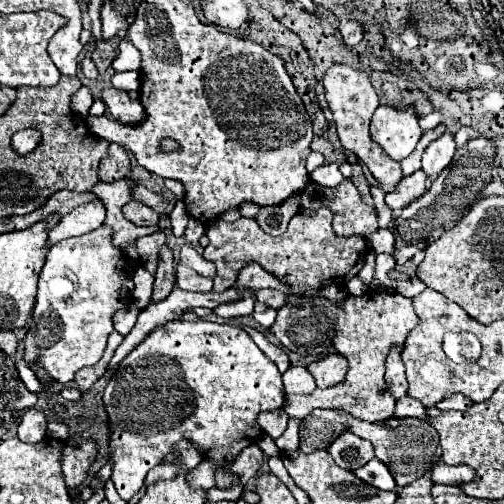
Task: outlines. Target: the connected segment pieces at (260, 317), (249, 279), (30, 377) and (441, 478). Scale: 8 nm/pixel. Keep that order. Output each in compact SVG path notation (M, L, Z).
M255 302L255 312L253 312L253 318L255 318L261 326L269 328L269 326L275 322L275 316L277 316L277 310L275 310L275 308L269 308L269 306L261 304L261 302Z
M249 264L245 266L241 272L239 272L239 280L237 284L225 292L225 296L233 302L233 300L239 300L243 290L253 290L255 293L264 288L276 289L285 293L290 292L290 288L285 286L278 278L272 274L265 274L265 270L257 264Z
M19 360L17 362L17 370L19 370L19 376L21 376L21 380L23 380L23 384L27 386L27 390L31 390L31 392L39 392L39 380L37 380L37 376L35 376L35 372L25 364L25 360Z
M437 464L431 470L431 478L433 482L445 482L445 484L463 484L463 482L471 482L475 478L475 470L467 464L459 464L459 466L449 466L449 464Z

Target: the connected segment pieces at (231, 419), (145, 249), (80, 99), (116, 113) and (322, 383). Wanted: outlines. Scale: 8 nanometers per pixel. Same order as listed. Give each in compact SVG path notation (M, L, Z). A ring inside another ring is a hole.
M173 320L165 326L155 328L119 366L117 376L113 376L105 388L103 402L107 406L111 424L111 460L115 488L123 500L131 500L147 472L159 464L181 438L189 438L197 444L197 450L217 462L217 486L229 488L239 482L227 472L235 456L261 434L257 426L257 414L263 410L277 410L283 406L285 392L281 382L281 372L277 366L259 350L259 346L249 338L243 328L229 324L215 324L207 320ZM161 366L175 366L175 376L155 376L153 370Z
M157 232L157 234L151 234L151 236L145 236L145 238L137 240L137 248L141 252L141 260L139 262L151 274L155 274L155 268L157 268L157 262L159 262L159 248L163 244L165 244L165 234L163 232Z
M83 86L83 88L79 88L77 94L73 94L73 98L71 98L71 110L73 110L77 116L87 118L93 100L95 100L95 98L93 98L91 90L89 90L87 86Z
M107 88L107 90L103 90L101 100L107 104L109 114L111 114L117 122L121 122L121 124L131 124L131 126L141 124L145 110L143 110L141 102L139 102L139 100L131 100L127 92L115 90L115 88Z
M335 354L335 356L329 356L325 360L313 362L307 368L315 376L315 382L319 388L329 388L329 386L335 386L335 384L345 380L347 370L349 370L349 362L345 356Z

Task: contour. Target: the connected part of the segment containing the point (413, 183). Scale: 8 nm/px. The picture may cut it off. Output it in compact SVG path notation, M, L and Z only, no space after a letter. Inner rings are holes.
M417 170L411 176L405 176L399 182L397 190L395 192L389 192L385 196L385 204L391 210L401 210L401 208L409 206L413 200L421 198L427 192L427 180L429 180L429 176L423 170Z

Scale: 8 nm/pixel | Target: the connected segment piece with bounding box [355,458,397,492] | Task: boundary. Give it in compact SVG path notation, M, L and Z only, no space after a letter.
M373 458L373 460L367 462L365 466L357 468L357 470L355 470L355 476L357 476L359 480L363 480L365 484L375 486L375 488L379 488L379 490L397 492L397 484L395 484L393 474L391 474L389 468L387 468L381 460L377 460L377 458Z

